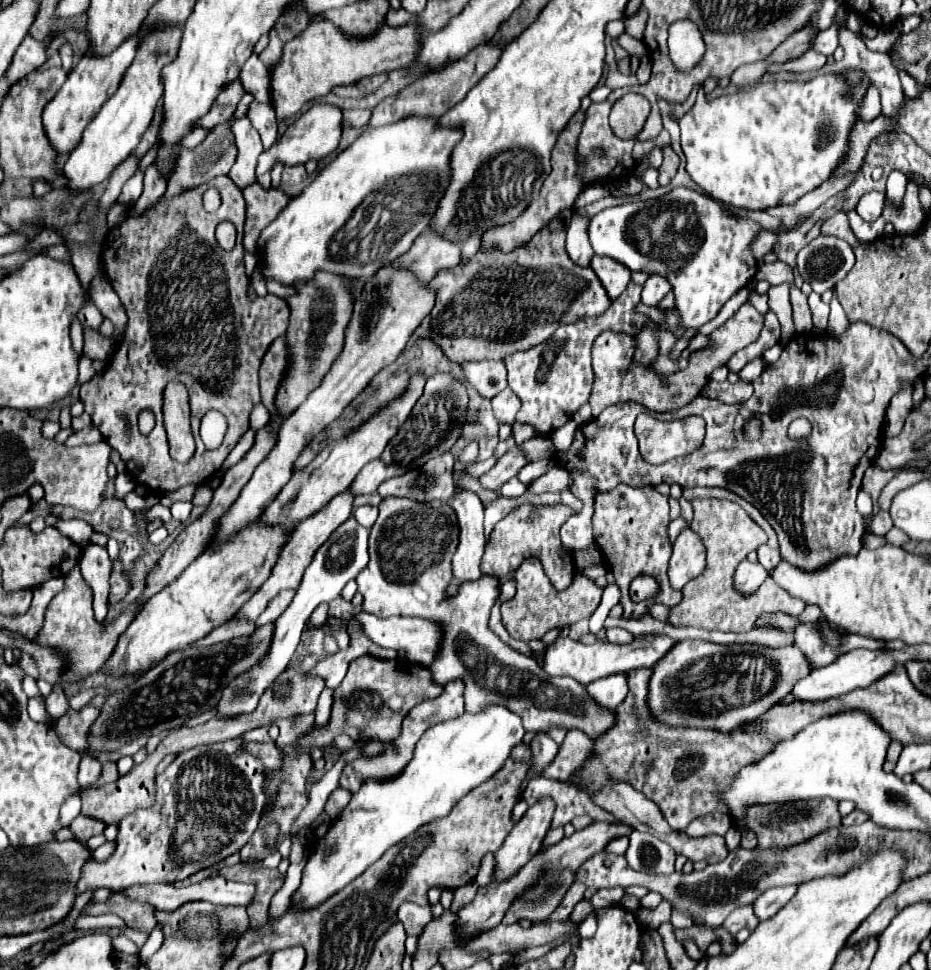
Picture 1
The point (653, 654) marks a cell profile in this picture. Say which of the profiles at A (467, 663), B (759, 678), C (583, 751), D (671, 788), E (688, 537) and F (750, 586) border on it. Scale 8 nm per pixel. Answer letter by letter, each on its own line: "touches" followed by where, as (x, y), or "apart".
A: touches (562, 676)
B: touches (663, 655)
C: apart
D: touches (637, 667)
E: apart
F: apart

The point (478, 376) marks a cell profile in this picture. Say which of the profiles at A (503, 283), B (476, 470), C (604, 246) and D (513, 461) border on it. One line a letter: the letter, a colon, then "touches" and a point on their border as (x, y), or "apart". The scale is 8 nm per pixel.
A: touches (480, 360)
B: apart
C: apart
D: apart

